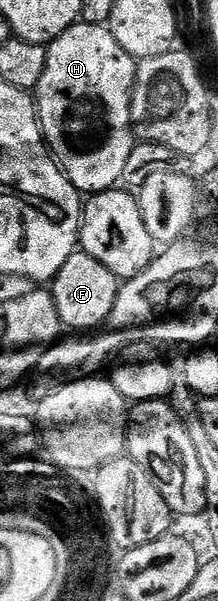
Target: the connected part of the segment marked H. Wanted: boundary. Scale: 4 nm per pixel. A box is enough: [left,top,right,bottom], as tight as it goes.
[35,21,137,195]

